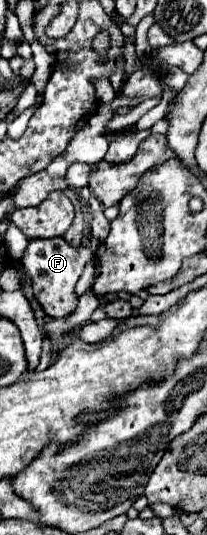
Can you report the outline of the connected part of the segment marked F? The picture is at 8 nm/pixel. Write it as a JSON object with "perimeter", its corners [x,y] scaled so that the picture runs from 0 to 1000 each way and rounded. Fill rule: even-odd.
{"perimeter":[[[304,443],[256,447],[150,447],[140,462],[101,488],[121,488],[121,503],[150,518],[198,518],[169,527],[159,544],[179,563],[198,566],[217,589],[246,596],[295,596],[362,581],[372,574],[372,551],[362,551],[362,529],[411,499],[459,480],[449,465],[430,462],[343,462]]]}

